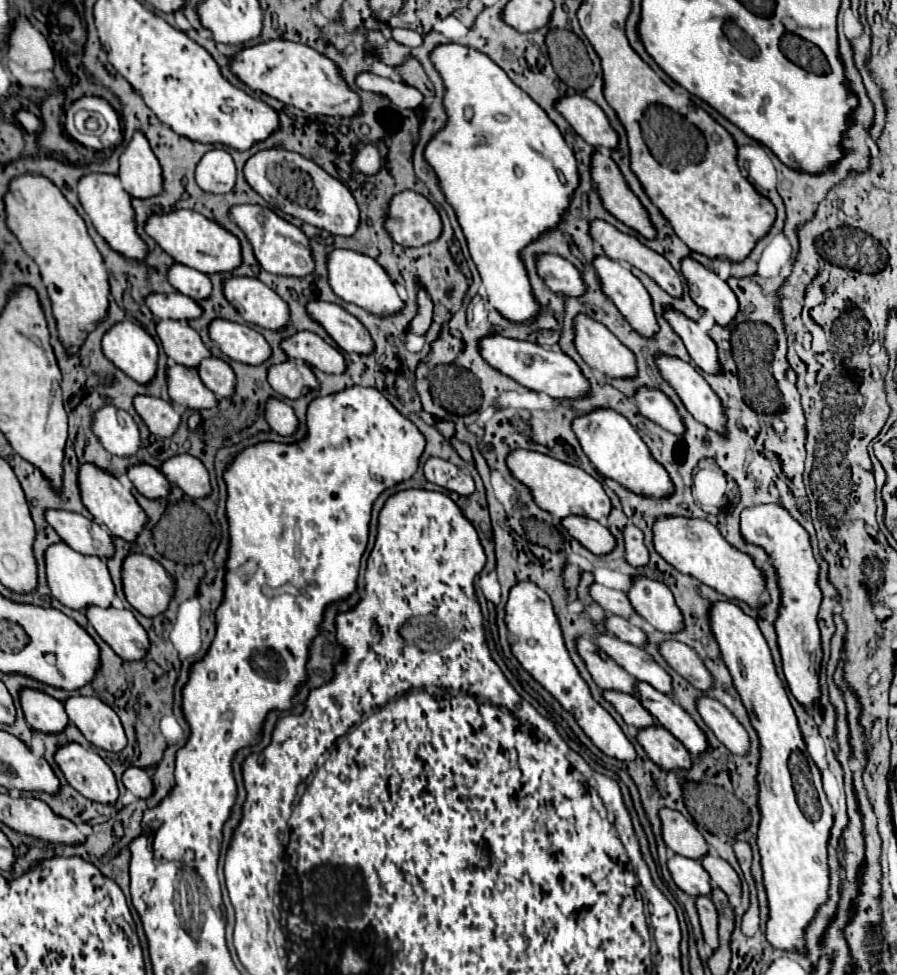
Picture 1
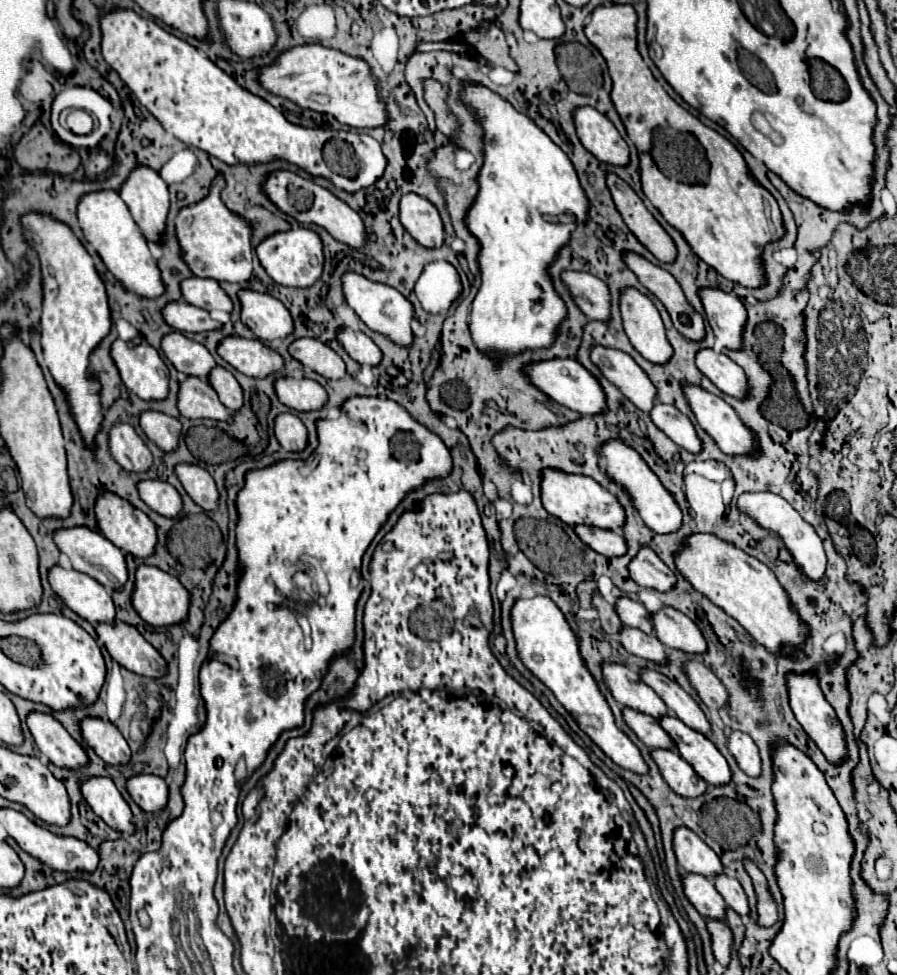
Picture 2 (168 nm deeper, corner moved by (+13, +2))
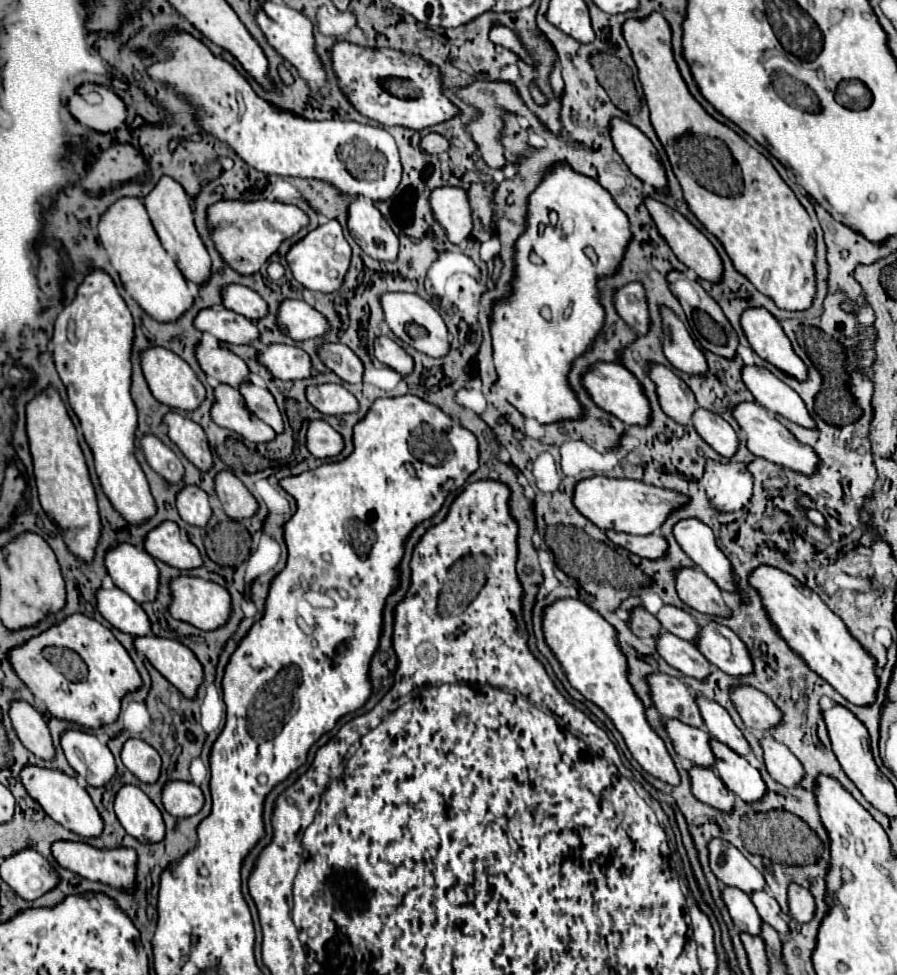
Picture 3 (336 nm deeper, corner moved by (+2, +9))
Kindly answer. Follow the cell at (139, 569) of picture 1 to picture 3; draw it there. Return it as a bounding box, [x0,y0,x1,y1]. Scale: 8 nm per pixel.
[171,576,233,630]

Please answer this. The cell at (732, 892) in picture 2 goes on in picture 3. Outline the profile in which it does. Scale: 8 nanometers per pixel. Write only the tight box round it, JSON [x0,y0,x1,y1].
[751,890,789,934]

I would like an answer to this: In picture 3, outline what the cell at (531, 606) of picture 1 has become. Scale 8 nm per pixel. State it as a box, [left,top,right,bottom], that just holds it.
[543,598,681,786]

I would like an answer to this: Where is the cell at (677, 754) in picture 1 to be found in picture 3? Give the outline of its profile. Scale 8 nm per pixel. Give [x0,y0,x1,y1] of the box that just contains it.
[689,766,735,814]

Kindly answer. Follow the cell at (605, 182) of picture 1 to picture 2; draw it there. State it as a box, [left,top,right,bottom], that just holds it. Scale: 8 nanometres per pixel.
[606,173,676,263]

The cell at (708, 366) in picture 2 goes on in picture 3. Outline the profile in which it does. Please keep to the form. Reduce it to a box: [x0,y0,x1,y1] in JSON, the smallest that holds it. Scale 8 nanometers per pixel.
[743,366,817,430]

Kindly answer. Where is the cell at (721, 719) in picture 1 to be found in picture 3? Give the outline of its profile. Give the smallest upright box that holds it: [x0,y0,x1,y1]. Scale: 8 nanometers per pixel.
[761,736,805,788]

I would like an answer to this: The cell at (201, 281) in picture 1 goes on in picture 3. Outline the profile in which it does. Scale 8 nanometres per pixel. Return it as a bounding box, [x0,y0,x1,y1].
[223,284,267,320]

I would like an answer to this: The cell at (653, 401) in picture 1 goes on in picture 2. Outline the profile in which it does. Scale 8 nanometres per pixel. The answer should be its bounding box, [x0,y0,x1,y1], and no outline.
[648,403,702,453]

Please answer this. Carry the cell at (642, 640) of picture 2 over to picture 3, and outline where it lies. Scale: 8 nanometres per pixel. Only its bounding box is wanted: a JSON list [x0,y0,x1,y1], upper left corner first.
[657,632,709,678]

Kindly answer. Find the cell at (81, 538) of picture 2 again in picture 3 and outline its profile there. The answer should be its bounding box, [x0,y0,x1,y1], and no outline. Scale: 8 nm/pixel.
[105,544,159,604]

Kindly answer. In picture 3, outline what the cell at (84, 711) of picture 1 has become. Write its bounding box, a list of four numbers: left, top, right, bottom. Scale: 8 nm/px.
[121,740,161,784]

